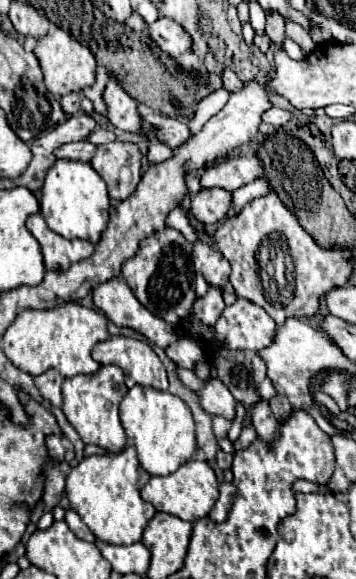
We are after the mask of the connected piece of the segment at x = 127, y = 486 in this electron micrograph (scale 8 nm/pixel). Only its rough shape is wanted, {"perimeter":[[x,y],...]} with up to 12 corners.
{"perimeter":[[136,448],[94,454],[66,478],[94,536],[134,544],[156,514]]}

